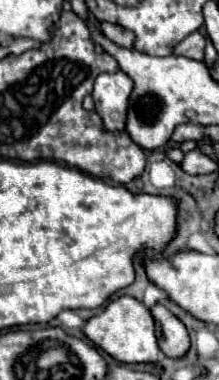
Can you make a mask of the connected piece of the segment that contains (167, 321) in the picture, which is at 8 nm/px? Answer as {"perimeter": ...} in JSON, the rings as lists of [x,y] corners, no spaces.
{"perimeter":[[[156,305],[150,311],[152,311],[152,315],[154,315],[154,319],[158,321],[158,327],[160,327],[158,345],[160,345],[162,353],[172,357],[172,359],[184,357],[190,349],[190,337],[188,337],[184,323],[162,305]]]}

